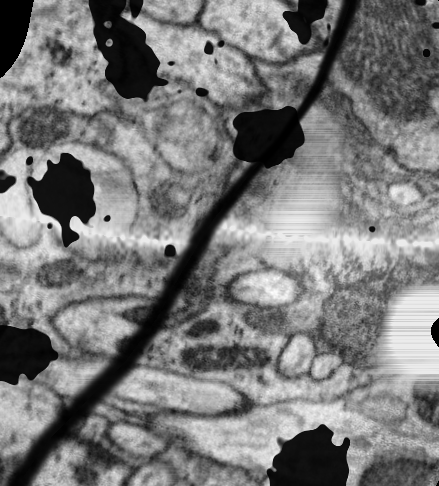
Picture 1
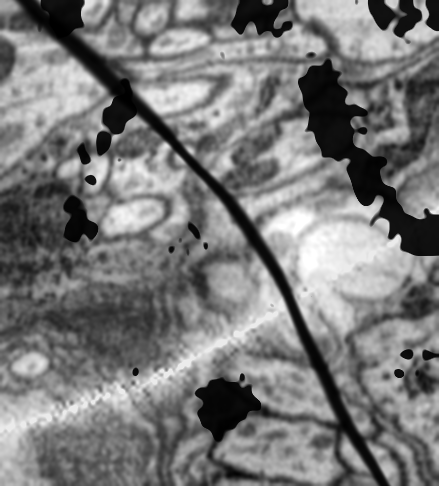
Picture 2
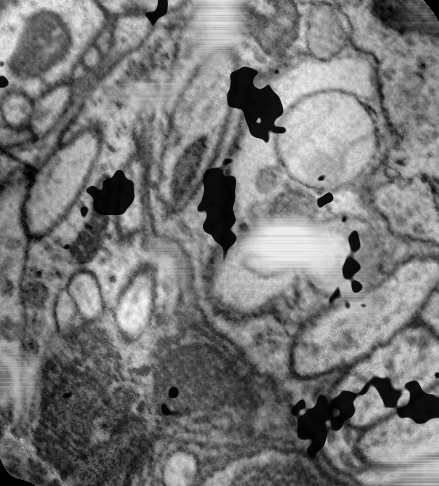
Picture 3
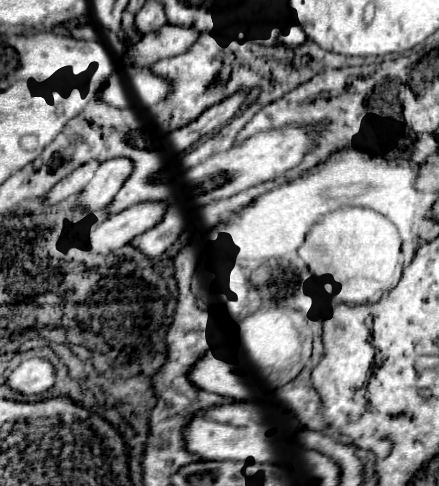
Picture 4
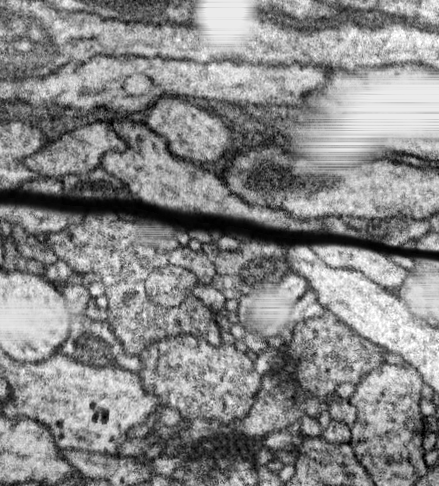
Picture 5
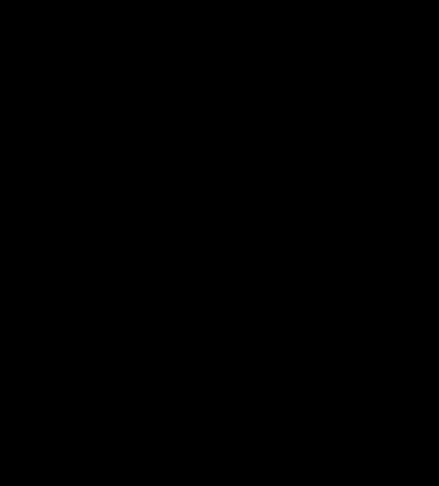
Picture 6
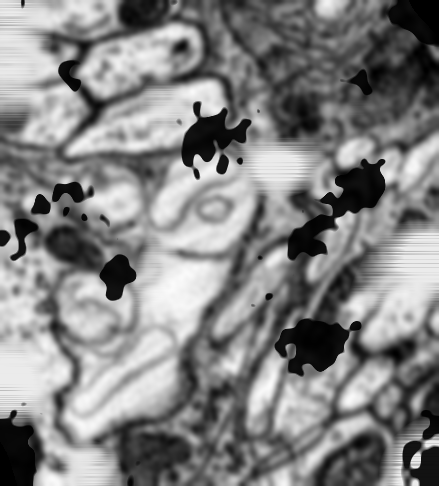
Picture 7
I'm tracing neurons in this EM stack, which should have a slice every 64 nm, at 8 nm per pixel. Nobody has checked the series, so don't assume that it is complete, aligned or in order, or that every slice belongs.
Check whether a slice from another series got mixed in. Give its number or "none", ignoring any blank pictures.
5

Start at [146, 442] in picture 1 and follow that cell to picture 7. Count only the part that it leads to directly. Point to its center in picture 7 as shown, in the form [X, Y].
[357, 393]

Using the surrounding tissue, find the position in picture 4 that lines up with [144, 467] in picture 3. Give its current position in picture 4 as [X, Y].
[17, 341]

